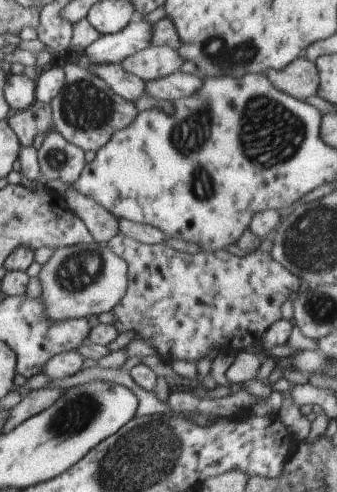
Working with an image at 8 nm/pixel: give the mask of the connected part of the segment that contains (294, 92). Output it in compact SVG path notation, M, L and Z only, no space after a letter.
M297 57L288 67L266 72L279 90L292 97L308 100L318 95L320 89L320 71L315 62L307 57Z

